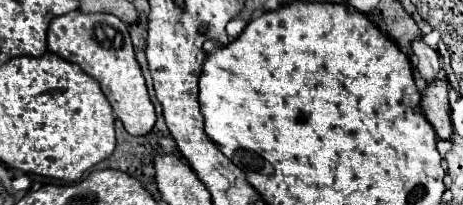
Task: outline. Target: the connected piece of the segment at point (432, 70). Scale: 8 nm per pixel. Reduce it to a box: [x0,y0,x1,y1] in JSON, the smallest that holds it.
[411,38,441,82]

